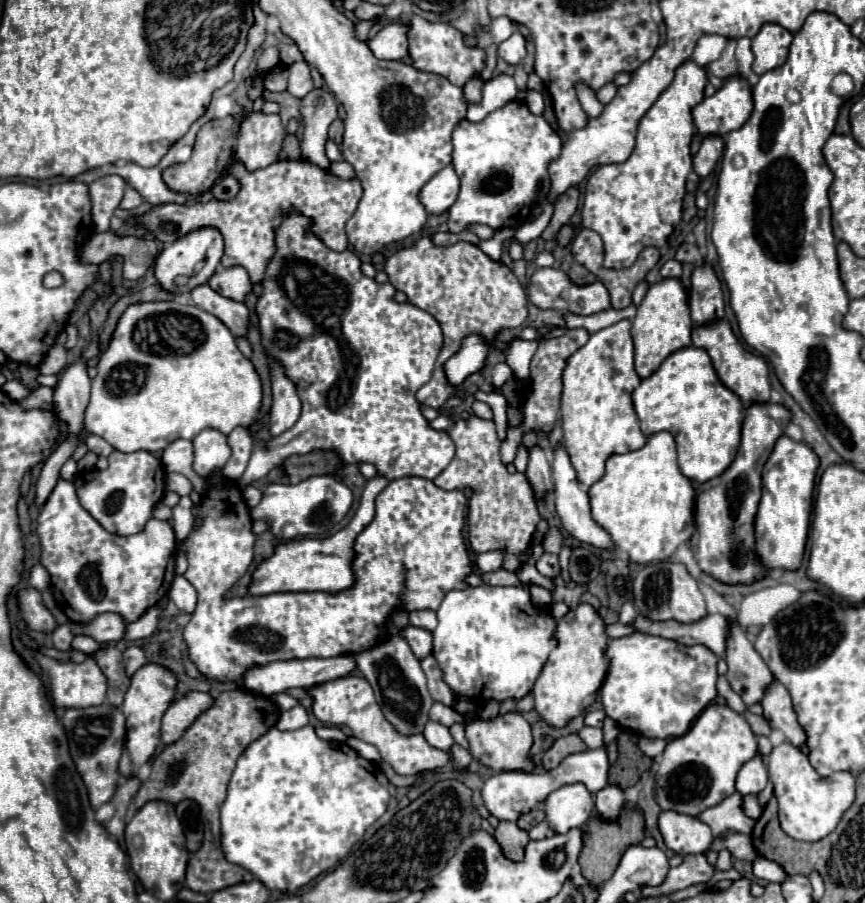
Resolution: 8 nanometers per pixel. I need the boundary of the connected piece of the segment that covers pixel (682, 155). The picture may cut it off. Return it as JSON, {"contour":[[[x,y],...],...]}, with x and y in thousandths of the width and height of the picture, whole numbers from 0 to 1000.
{"contour":[[[792,68],[783,74],[778,92],[762,105],[755,118],[743,127],[739,134],[736,158],[732,169],[720,181],[706,181],[690,185],[688,192],[679,198],[676,225],[674,225],[674,251],[690,254],[697,271],[699,271],[699,296],[706,298],[723,298],[729,296],[736,282],[746,274],[766,274],[771,271],[773,260],[787,247],[787,223],[792,216],[792,200],[799,192],[799,154],[801,154],[801,132],[799,121],[815,110],[813,99],[817,94],[817,79],[815,74]]]}

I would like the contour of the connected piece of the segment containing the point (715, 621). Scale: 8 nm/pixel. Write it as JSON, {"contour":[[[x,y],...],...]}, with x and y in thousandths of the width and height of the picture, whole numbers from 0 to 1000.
{"contour":[[[739,681],[732,692],[741,701],[778,708],[787,714],[815,714],[829,728],[838,728],[838,705],[840,705],[838,681],[817,681],[806,690],[783,690],[783,688],[755,690]]]}

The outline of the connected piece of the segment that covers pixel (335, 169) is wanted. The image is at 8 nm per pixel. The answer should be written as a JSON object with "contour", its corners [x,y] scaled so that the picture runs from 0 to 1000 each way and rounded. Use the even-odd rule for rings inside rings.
{"contour":[[[401,178],[383,181],[383,192],[390,194],[390,196],[397,196],[397,198],[406,198],[406,196],[410,196],[410,189],[408,189],[408,185],[406,185]]]}

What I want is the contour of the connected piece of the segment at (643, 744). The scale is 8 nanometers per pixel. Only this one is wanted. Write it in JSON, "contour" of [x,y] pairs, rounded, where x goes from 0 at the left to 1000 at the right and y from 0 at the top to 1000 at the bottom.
{"contour":[[[741,816],[736,825],[739,825],[739,829],[741,829],[748,838],[755,841],[755,838],[760,838],[760,836],[766,834],[771,821],[766,821],[766,818],[748,818],[748,816]]]}

